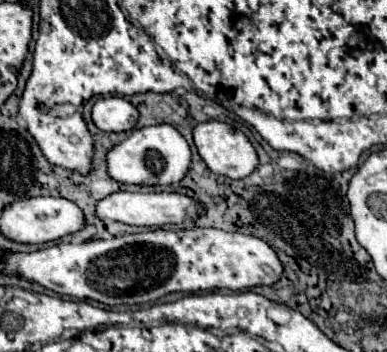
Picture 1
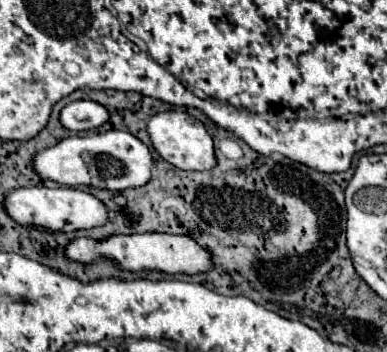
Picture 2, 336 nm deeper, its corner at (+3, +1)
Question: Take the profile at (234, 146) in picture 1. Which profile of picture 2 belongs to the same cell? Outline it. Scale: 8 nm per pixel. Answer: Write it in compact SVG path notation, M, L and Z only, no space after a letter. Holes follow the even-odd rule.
M167 110L161 114L151 116L147 122L147 130L151 134L151 142L155 150L173 166L181 170L211 170L217 166L217 156L215 156L215 146L213 138L205 130L203 122L193 118L187 112L177 112L177 110Z

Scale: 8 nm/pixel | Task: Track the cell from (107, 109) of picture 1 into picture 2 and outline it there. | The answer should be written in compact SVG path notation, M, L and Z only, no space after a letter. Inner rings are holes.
M77 100L61 110L61 124L69 130L93 130L109 120L109 110L93 100Z

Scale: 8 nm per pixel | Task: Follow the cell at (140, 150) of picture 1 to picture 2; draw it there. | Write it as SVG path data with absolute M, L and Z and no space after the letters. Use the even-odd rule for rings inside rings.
M109 130L87 136L63 138L53 148L39 152L33 160L33 166L41 178L55 180L61 186L93 186L105 190L127 190L145 186L151 180L155 168L153 154L147 144L137 136L125 130Z

